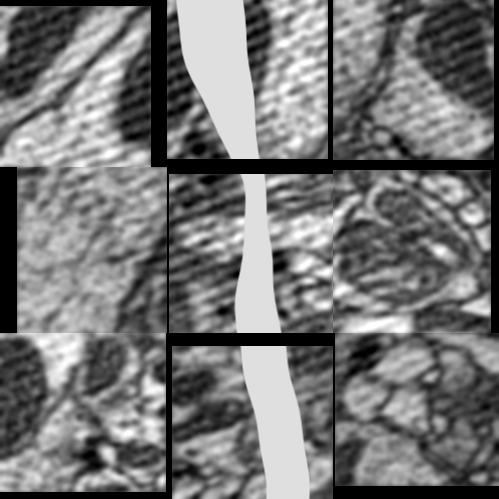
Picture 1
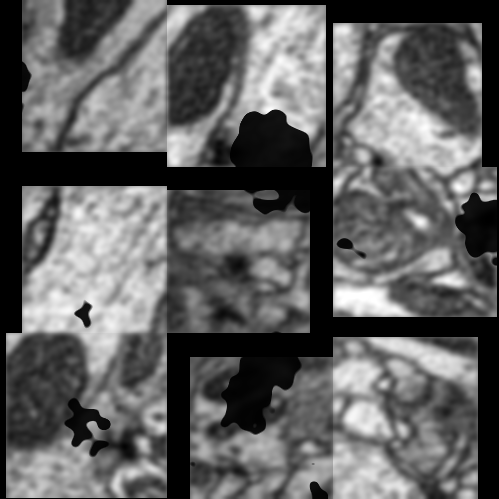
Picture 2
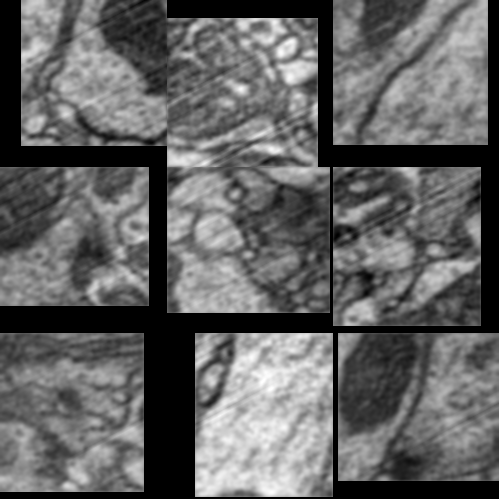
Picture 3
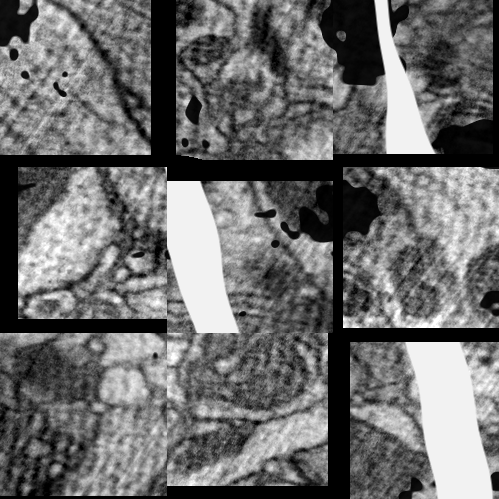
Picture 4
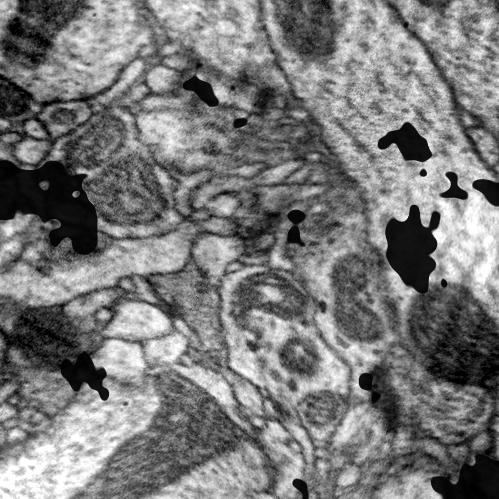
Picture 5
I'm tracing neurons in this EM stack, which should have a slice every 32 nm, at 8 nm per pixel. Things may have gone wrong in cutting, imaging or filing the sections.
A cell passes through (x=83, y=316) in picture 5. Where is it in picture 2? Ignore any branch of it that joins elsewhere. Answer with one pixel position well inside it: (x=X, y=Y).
(x=410, y=385)

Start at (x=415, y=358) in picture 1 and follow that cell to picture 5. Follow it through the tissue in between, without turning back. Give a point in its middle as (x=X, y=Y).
(x=135, y=322)

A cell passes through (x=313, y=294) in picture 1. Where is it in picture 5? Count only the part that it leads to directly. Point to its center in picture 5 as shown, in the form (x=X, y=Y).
(x=212, y=254)

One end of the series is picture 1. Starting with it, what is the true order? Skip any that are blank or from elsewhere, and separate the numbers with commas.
1, 2, 3, 4, 5

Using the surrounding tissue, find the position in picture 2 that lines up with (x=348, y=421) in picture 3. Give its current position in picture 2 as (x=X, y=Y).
(x=170, y=111)

